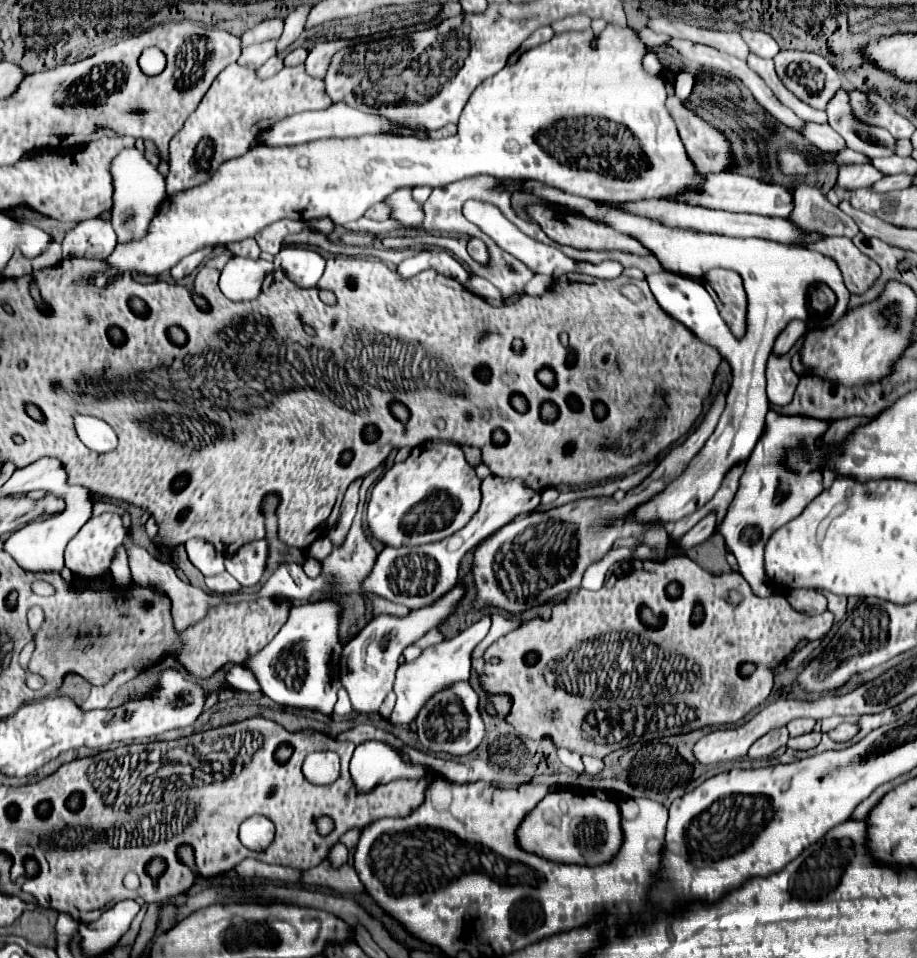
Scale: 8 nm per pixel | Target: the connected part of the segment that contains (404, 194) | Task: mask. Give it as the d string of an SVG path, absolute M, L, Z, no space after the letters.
M411 187L397 189L383 203L389 207L391 219L395 219L397 223L411 229L419 229L419 225L423 223L423 217L425 217L423 205L411 197Z

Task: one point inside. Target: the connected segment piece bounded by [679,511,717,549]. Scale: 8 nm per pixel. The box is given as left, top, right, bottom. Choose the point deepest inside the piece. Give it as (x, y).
(705, 528)

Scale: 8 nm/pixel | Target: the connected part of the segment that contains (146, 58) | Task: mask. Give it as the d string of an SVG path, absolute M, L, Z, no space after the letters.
M145 49L139 59L139 67L145 75L159 75L165 69L165 55L159 49Z

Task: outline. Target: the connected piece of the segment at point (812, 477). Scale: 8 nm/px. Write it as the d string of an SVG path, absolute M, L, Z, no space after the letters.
M769 411L765 417L765 429L759 437L751 457L745 463L745 471L739 479L739 489L735 499L731 501L727 515L717 525L717 533L723 535L727 547L737 557L741 571L745 571L745 579L755 589L755 595L767 597L773 595L775 589L765 579L763 571L763 547L771 533L791 519L795 519L809 501L813 501L823 491L823 471L821 467L813 467L811 463L803 463L801 471L789 467L791 451L799 449L799 445L809 445L811 441L823 437L829 429L829 421L819 419L801 419L787 417L775 411Z

